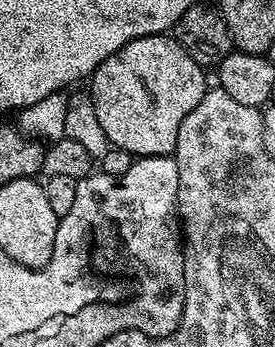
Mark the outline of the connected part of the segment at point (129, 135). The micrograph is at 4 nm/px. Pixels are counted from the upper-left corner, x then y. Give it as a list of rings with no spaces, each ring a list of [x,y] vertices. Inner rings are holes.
[[[155,33],[152,37],[138,37],[125,43],[125,47],[113,51],[113,55],[102,61],[89,78],[92,105],[110,144],[114,148],[129,151],[136,158],[174,154],[177,131],[181,131],[185,115],[189,115],[189,111],[201,103],[208,91],[209,82],[203,73],[206,73],[204,66],[198,65],[171,35]]]

